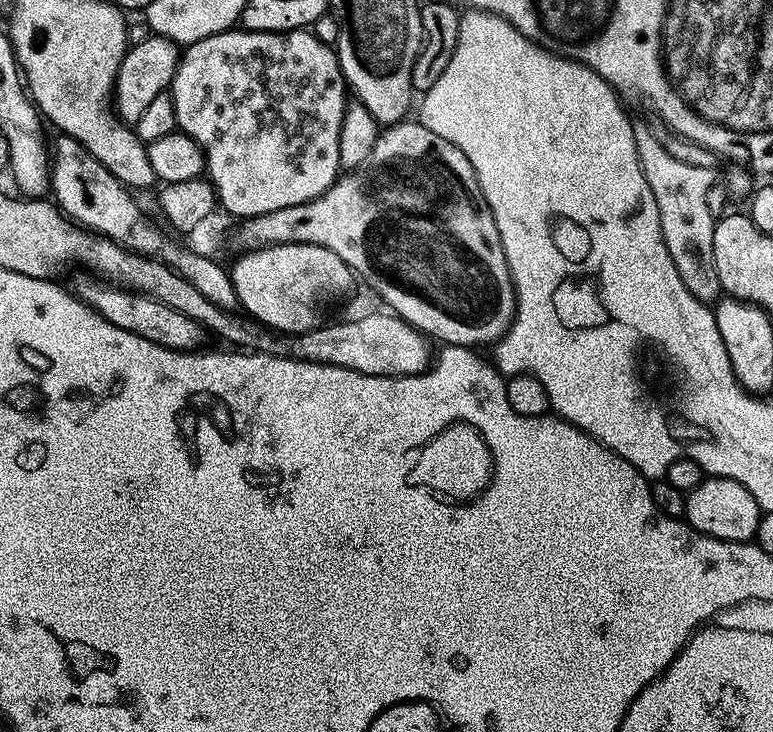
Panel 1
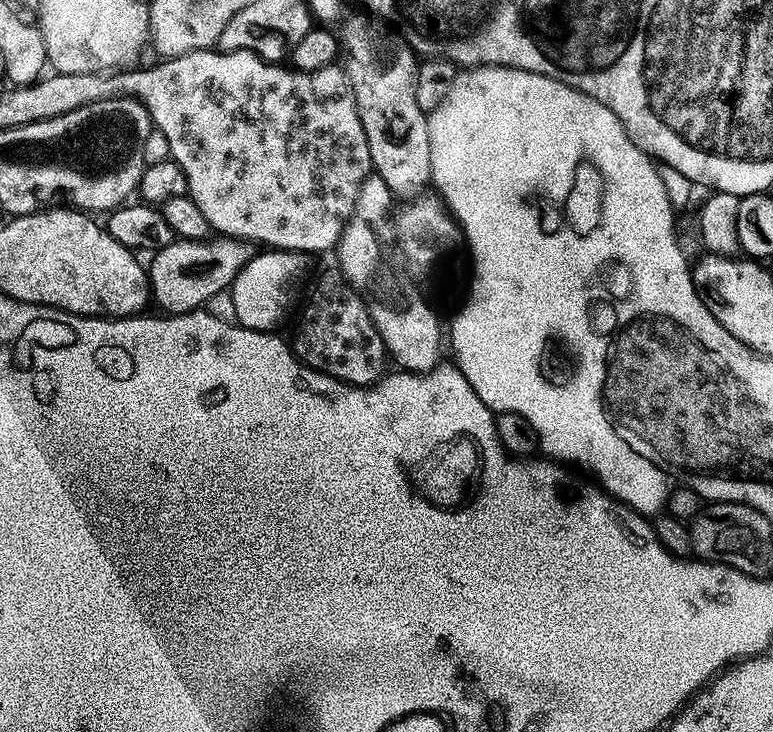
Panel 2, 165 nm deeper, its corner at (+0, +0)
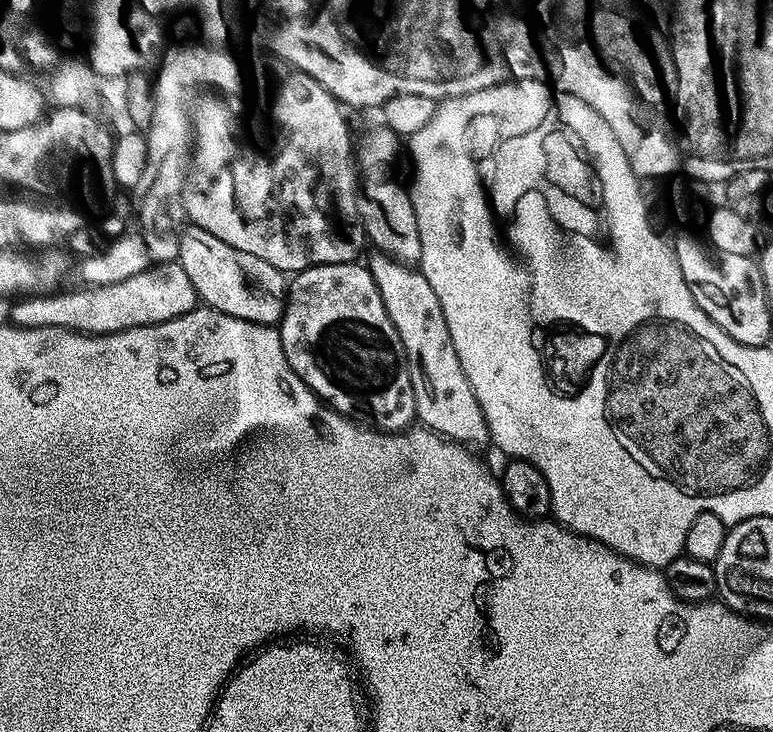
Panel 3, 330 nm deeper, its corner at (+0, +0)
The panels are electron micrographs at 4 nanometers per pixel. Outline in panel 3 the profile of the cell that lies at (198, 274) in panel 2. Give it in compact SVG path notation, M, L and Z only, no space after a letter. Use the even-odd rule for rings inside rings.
M178 262L157 264L154 268L142 270L125 281L113 285L98 285L96 287L80 286L77 292L55 291L53 294L37 294L15 301L12 308L11 323L17 328L41 328L42 326L58 326L71 332L84 332L88 336L101 336L111 332L125 332L138 326L154 326L158 322L166 322L178 318L187 312L193 312L198 306L194 286L190 286L190 278L186 278L186 270Z

